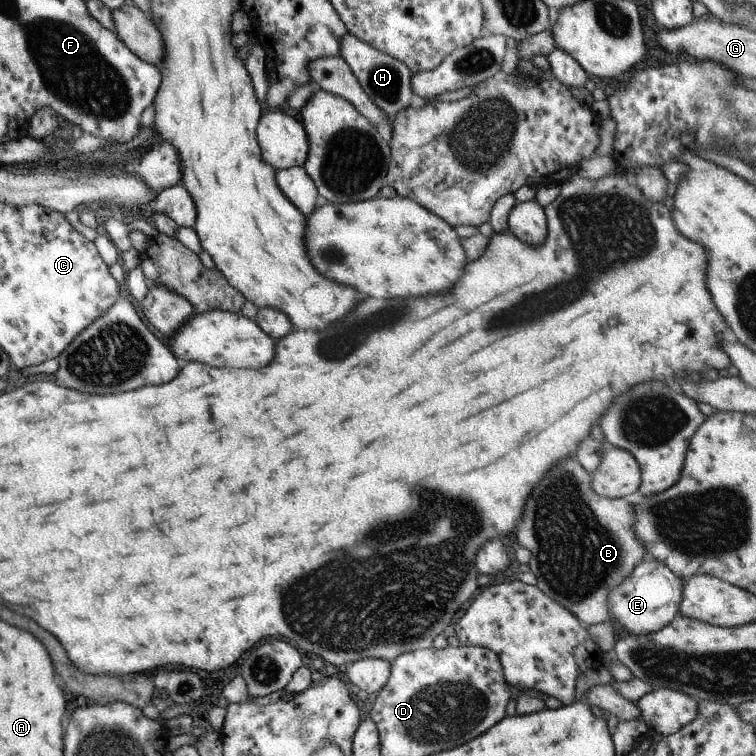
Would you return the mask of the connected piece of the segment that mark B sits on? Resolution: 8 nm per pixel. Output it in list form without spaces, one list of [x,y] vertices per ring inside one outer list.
[[[569,457],[569,460],[553,466],[529,494],[523,518],[515,528],[517,542],[531,553],[528,567],[535,576],[535,586],[547,598],[564,606],[585,626],[609,619],[609,591],[621,584],[641,561],[650,558],[634,531],[634,506],[622,497],[608,499],[595,494],[590,475],[576,458]]]

